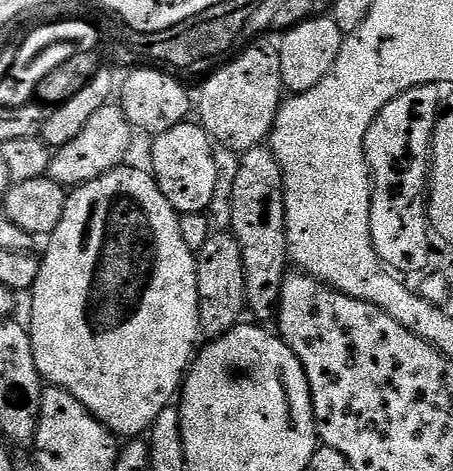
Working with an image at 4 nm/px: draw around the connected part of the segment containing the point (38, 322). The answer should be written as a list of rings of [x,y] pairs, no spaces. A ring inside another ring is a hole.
[[[128,166],[113,168],[110,172],[68,193],[63,218],[57,229],[48,237],[49,249],[46,250],[45,256],[43,255],[39,278],[33,283],[31,289],[33,305],[29,308],[27,327],[35,354],[35,366],[39,370],[42,381],[58,388],[65,388],[71,394],[75,394],[75,398],[79,398],[79,402],[87,406],[90,414],[100,424],[105,425],[118,437],[125,436],[121,438],[135,438],[140,434],[148,433],[157,415],[178,399],[183,381],[194,359],[195,349],[198,347],[197,336],[199,337],[201,332],[201,307],[197,289],[197,257],[194,249],[189,248],[187,242],[184,241],[182,221],[177,209],[171,206],[171,202],[167,202],[163,190],[159,190],[157,179],[153,177],[152,171],[144,172]]]

